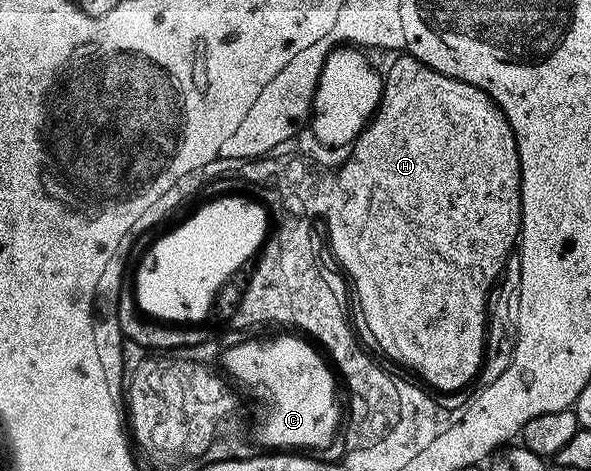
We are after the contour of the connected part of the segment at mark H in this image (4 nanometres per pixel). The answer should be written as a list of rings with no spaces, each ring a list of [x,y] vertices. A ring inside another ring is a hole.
[[[400,60],[391,72],[384,104],[372,117],[372,120],[360,133],[357,146],[348,153],[349,157],[338,167],[335,174],[337,186],[333,192],[341,194],[341,201],[334,205],[335,216],[325,221],[329,234],[333,258],[357,280],[361,300],[366,307],[371,328],[379,342],[399,360],[409,362],[417,370],[421,370],[431,383],[441,389],[451,388],[451,360],[455,360],[455,352],[463,348],[471,360],[479,362],[479,336],[483,336],[486,326],[483,324],[483,303],[487,292],[487,284],[491,283],[499,265],[503,263],[504,252],[507,252],[515,230],[523,223],[523,200],[519,196],[519,152],[515,148],[515,131],[507,121],[502,108],[492,100],[488,92],[483,92],[469,82],[461,82],[457,78],[447,76],[433,68],[423,65],[420,60]]]

